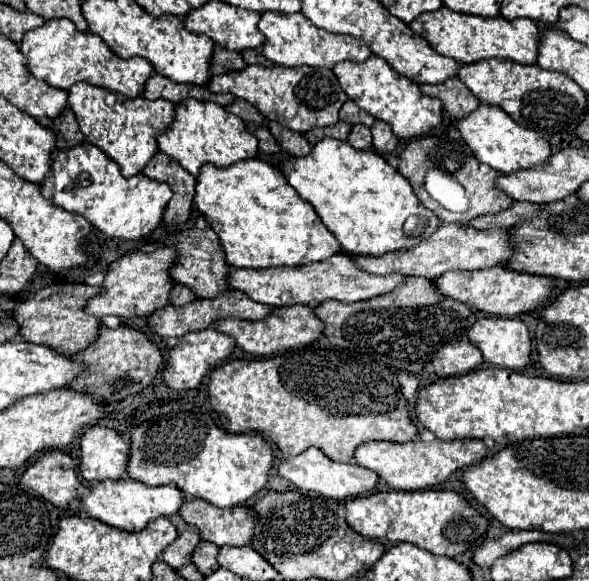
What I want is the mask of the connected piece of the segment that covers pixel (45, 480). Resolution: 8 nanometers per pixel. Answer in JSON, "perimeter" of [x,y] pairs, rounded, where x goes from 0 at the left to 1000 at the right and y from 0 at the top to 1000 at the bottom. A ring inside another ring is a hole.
{"perimeter":[[[83,775],[36,816],[36,833],[90,871],[114,874],[121,861],[134,857],[131,795],[104,775]]]}

